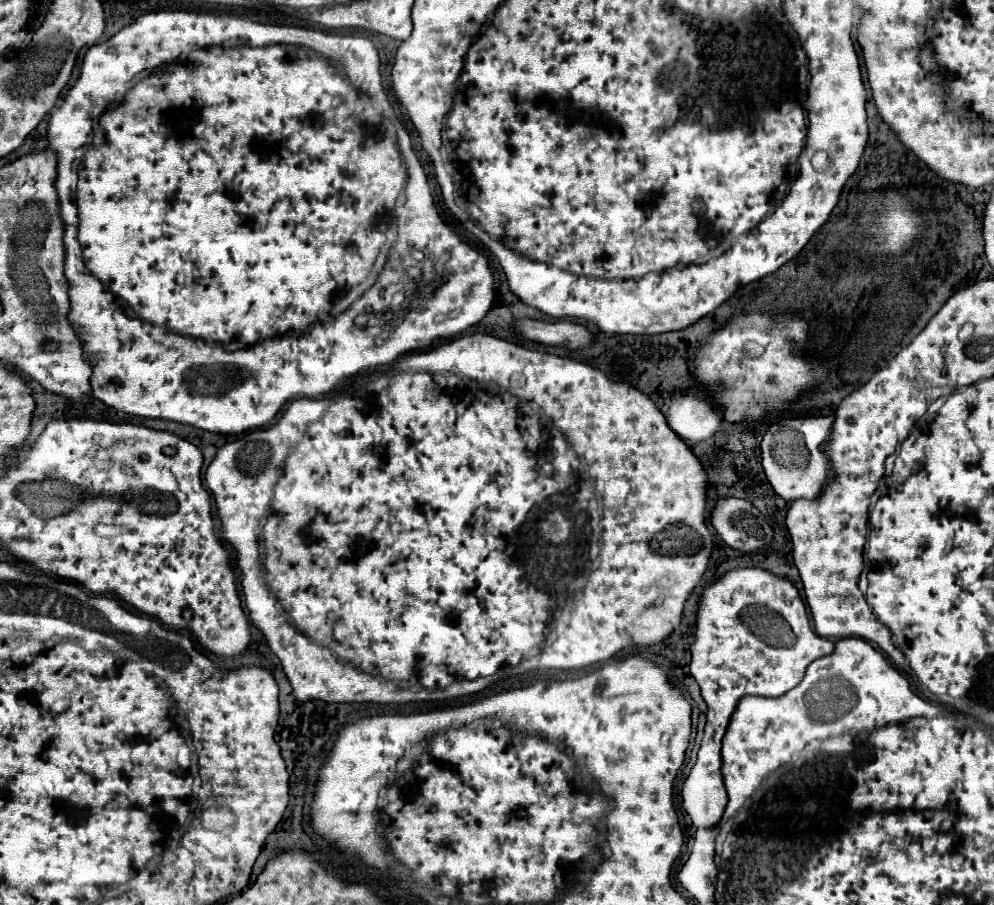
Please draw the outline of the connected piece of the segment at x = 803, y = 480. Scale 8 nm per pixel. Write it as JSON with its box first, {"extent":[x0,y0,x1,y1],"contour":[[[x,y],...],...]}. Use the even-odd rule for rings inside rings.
{"extent":[762,418,834,502],"contour":[[[792,418],[778,420],[768,426],[762,438],[762,466],[774,492],[786,502],[792,500],[816,500],[824,492],[824,484],[832,478],[832,464],[824,452],[824,444],[830,440],[834,418]]]}

